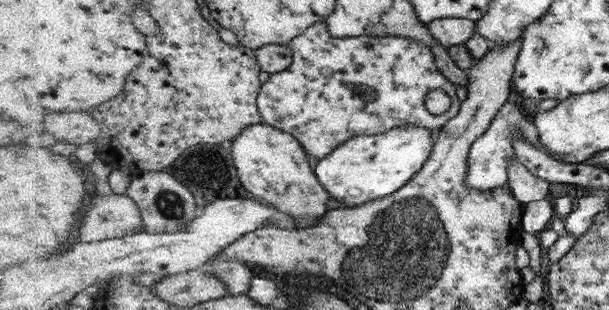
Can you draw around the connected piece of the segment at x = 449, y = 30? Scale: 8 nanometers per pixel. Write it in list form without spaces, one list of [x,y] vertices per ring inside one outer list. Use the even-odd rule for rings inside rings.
[[[439,19],[428,25],[428,30],[440,44],[450,48],[465,45],[476,31],[476,24],[467,19]]]

